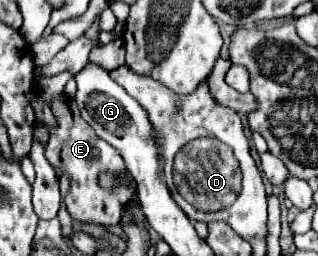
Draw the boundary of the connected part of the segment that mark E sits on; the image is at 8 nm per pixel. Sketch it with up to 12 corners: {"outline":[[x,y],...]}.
{"outline":[[62,95],[50,107],[46,159],[70,171],[64,199],[78,223],[118,224],[134,191],[100,189],[100,171],[124,169],[120,153]]}

